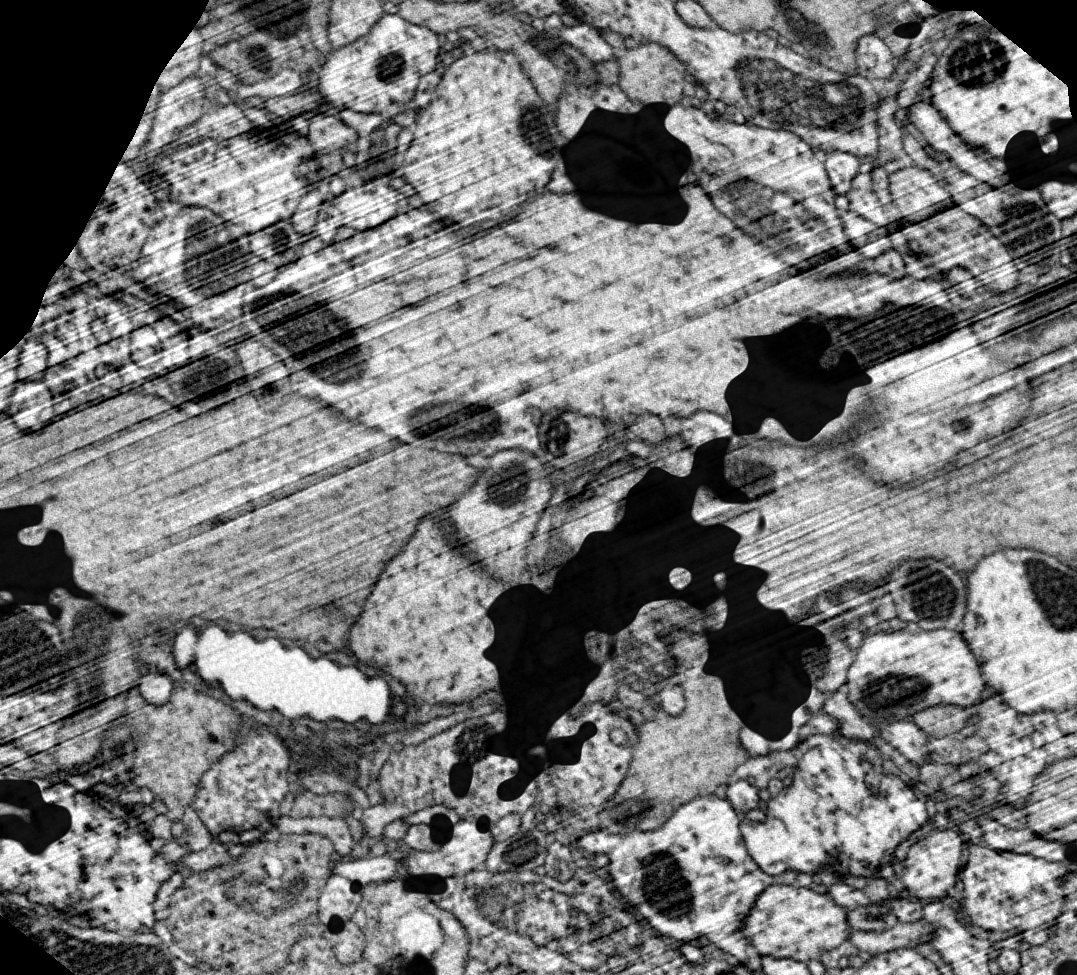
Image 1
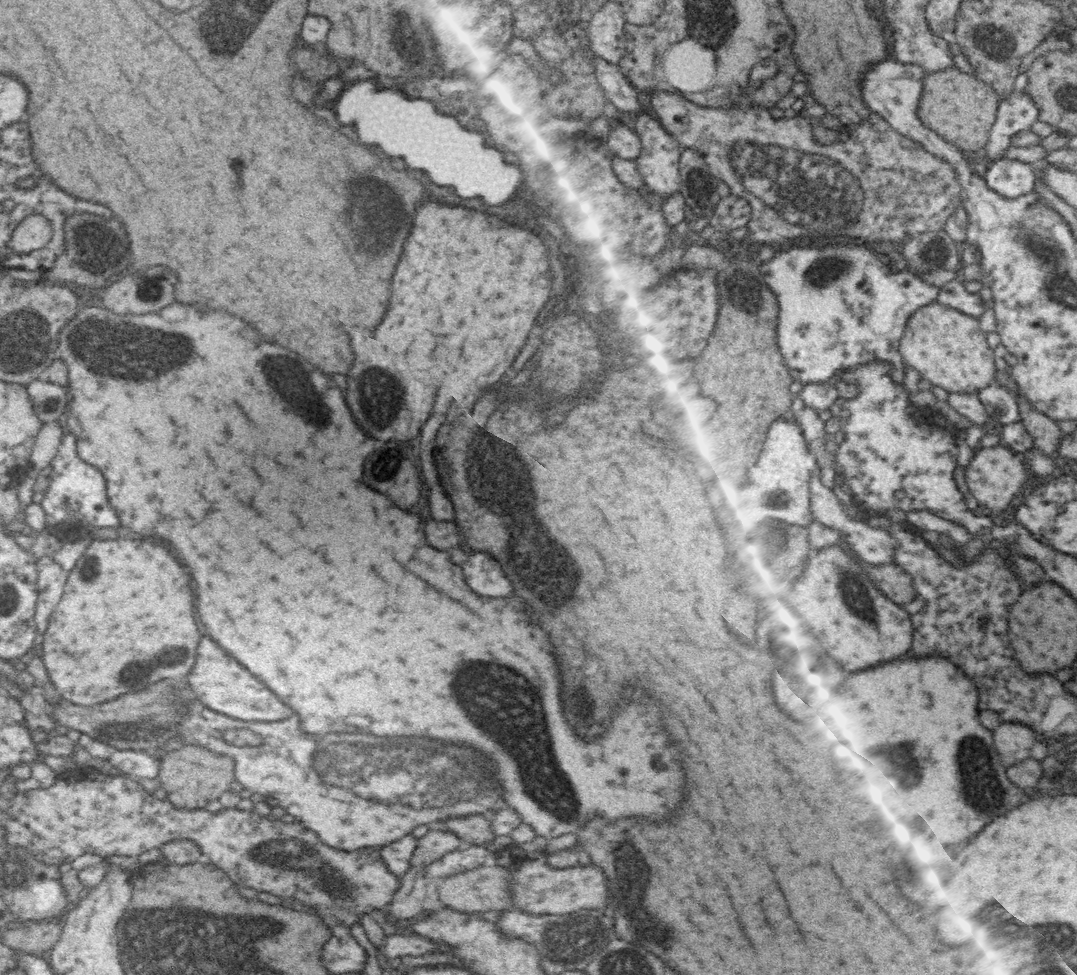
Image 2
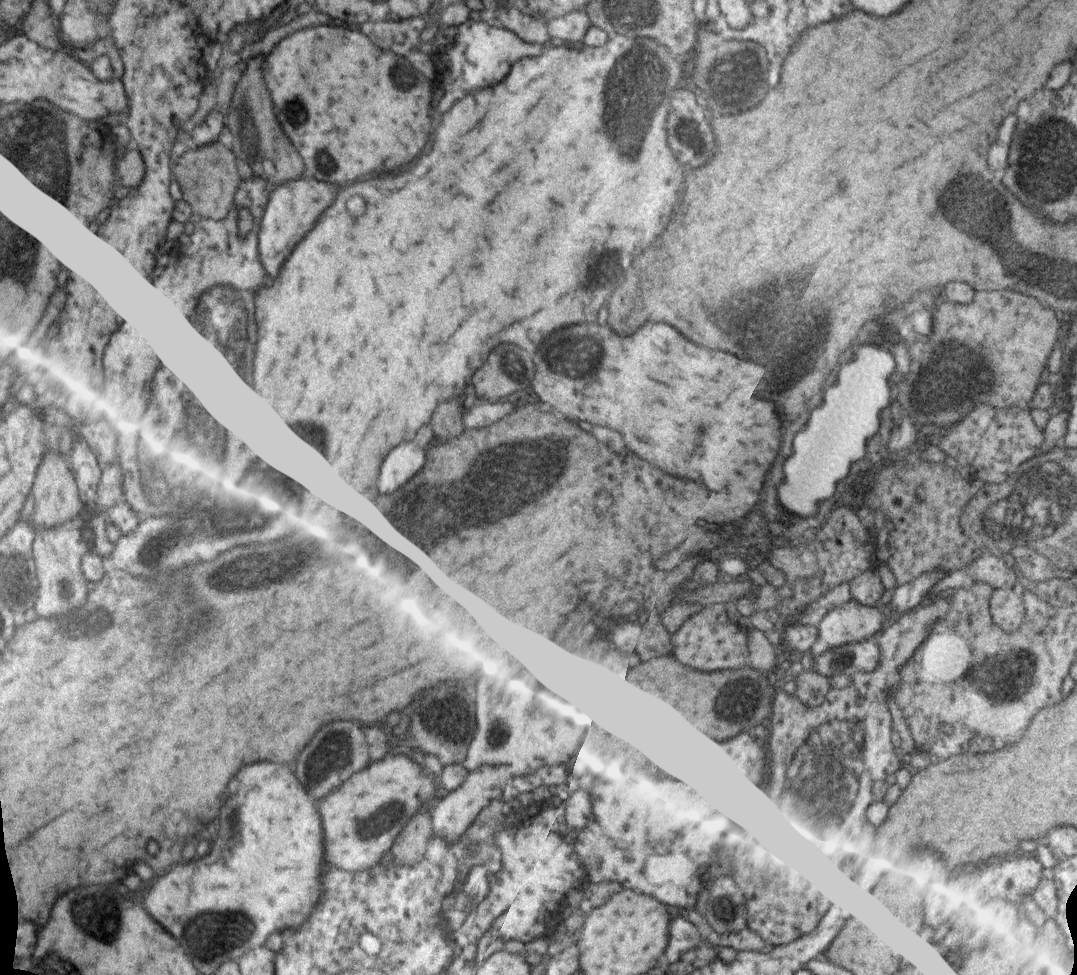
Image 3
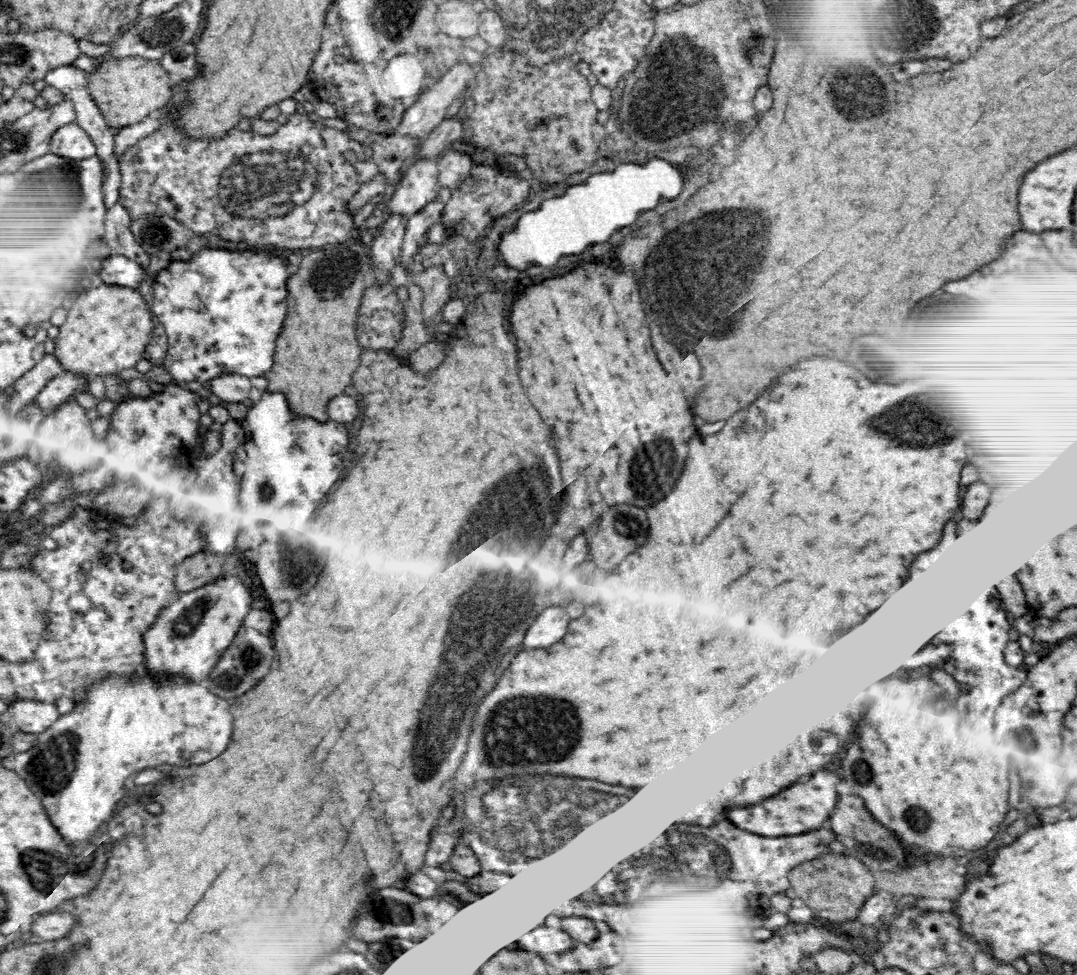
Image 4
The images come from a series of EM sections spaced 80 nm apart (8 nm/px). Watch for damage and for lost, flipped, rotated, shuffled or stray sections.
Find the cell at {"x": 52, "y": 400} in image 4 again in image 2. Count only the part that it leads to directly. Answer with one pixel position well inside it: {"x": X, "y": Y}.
{"x": 970, "y": 406}

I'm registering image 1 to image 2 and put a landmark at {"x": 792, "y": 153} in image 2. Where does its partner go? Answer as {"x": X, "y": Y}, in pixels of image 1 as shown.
{"x": 555, "y": 948}

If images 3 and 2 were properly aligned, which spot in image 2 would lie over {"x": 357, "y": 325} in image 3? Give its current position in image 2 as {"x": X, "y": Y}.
{"x": 352, "y": 628}

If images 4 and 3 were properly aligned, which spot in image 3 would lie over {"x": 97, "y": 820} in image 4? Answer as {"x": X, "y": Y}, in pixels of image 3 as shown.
{"x": 160, "y": 880}

